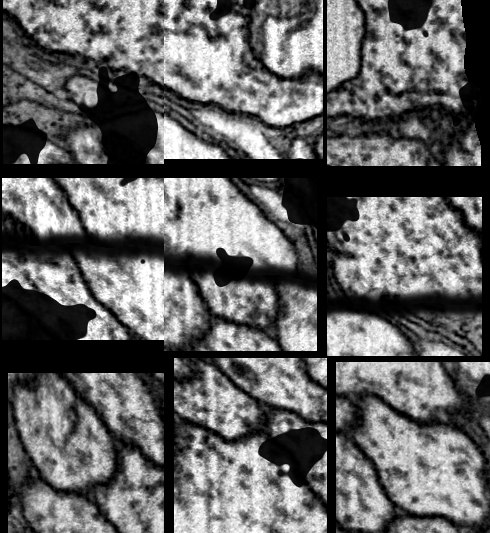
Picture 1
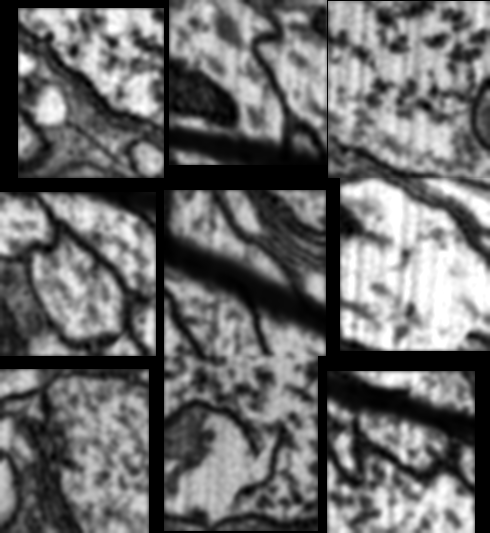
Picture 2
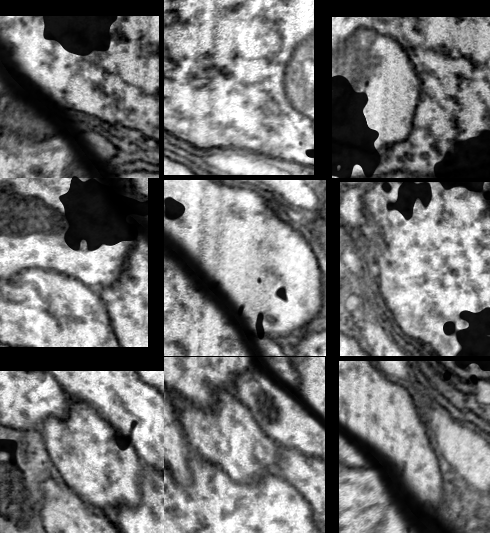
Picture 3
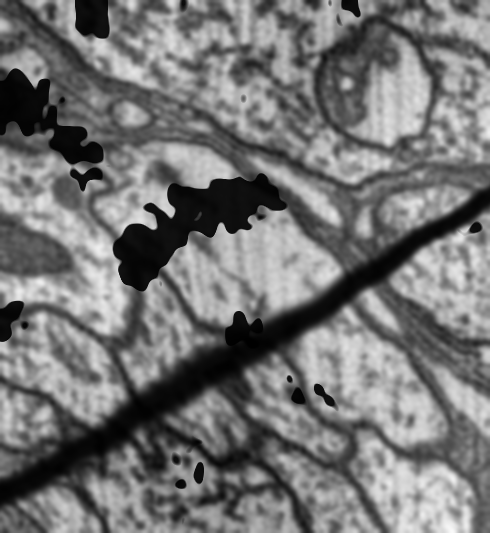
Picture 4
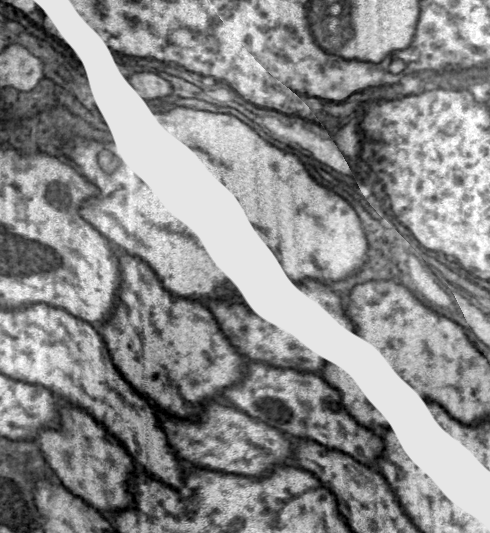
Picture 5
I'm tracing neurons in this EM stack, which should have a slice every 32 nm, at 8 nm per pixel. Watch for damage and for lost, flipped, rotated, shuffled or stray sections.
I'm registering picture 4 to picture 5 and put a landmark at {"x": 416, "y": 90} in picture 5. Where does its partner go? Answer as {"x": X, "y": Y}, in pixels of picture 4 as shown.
{"x": 424, "y": 180}

